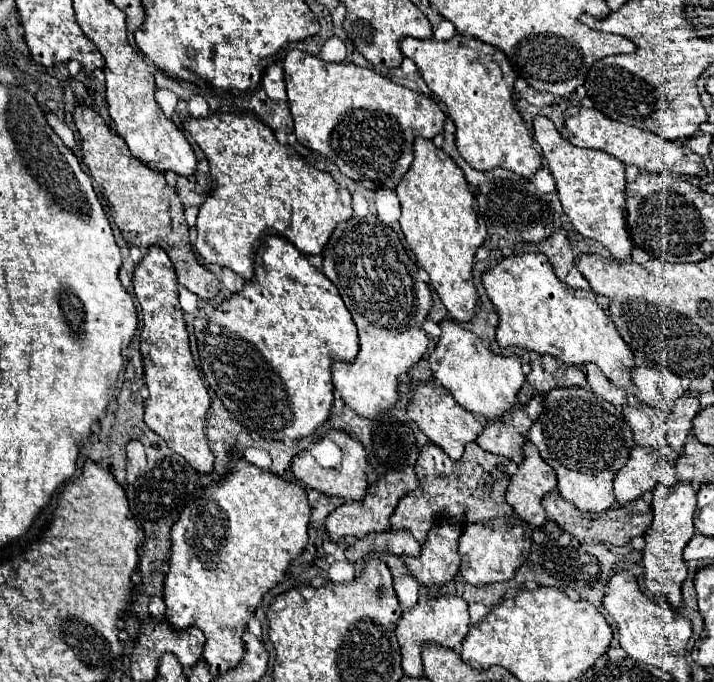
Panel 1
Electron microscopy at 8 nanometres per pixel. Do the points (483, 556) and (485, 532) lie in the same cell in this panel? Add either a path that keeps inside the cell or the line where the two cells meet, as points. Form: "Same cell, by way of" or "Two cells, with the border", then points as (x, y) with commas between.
Same cell, by way of (480, 544)

